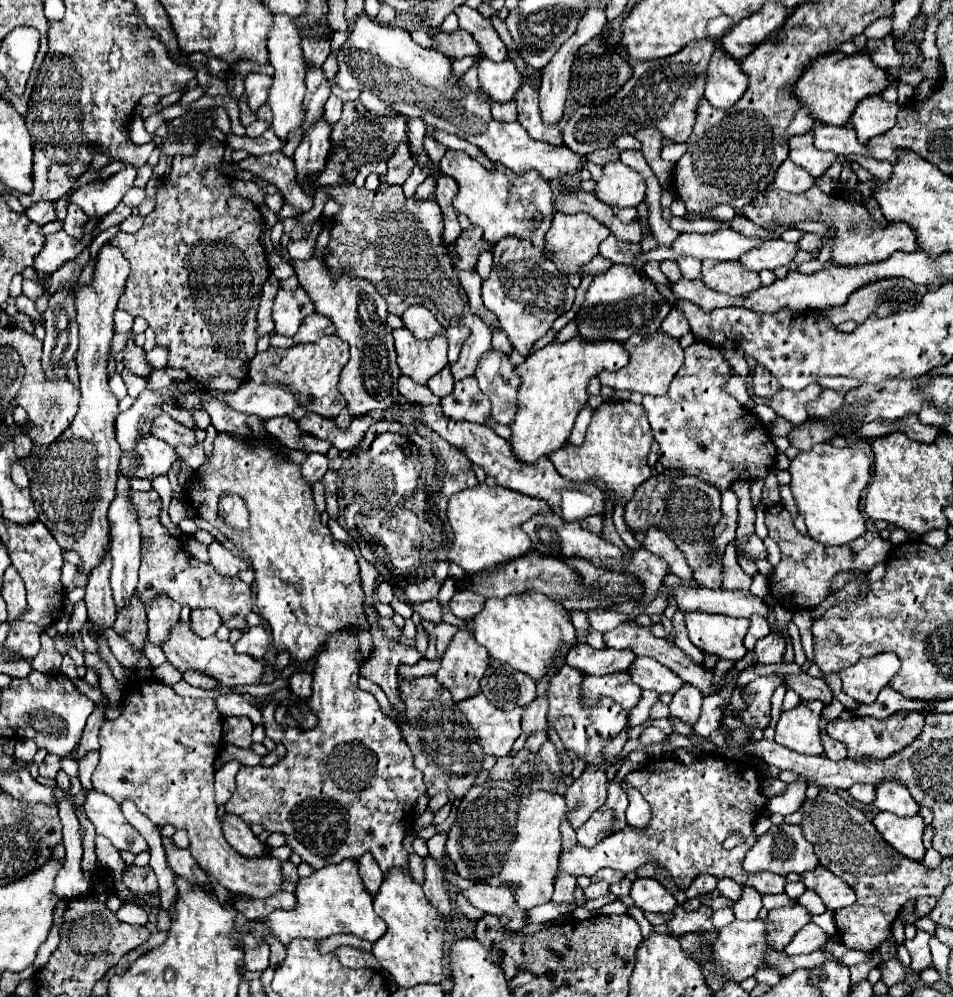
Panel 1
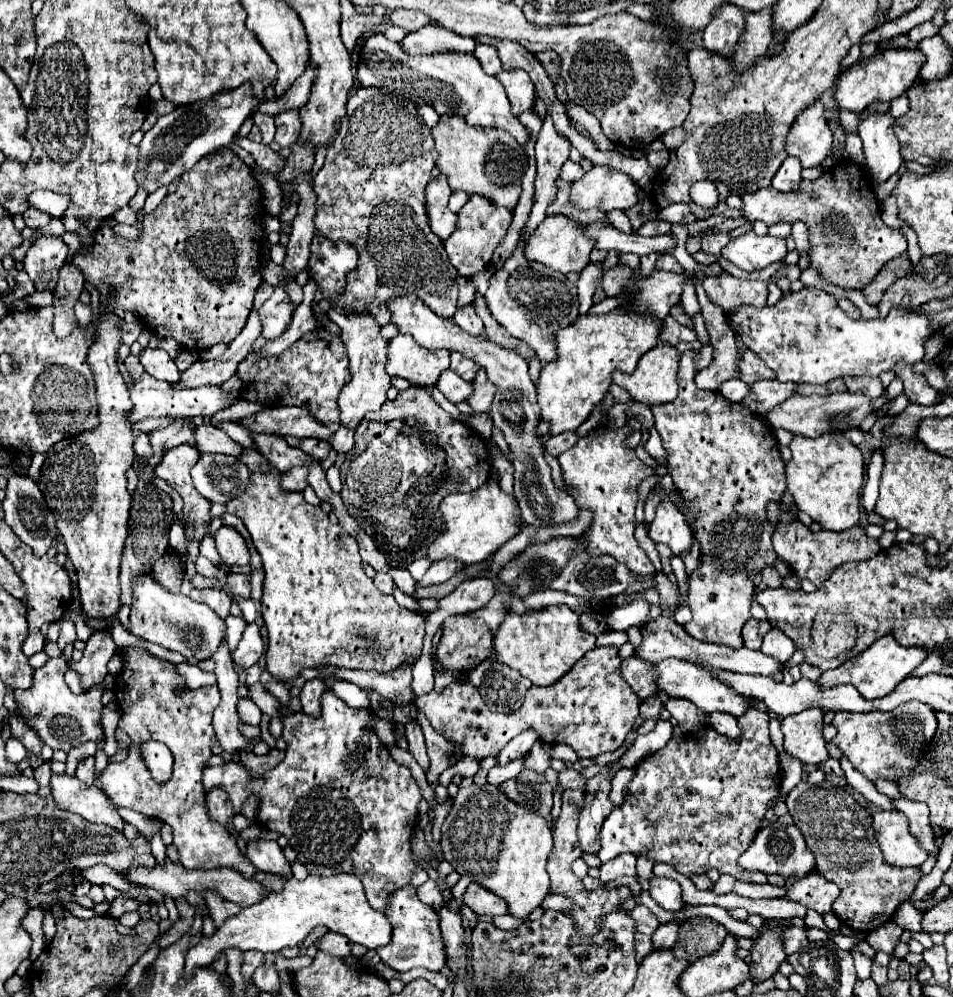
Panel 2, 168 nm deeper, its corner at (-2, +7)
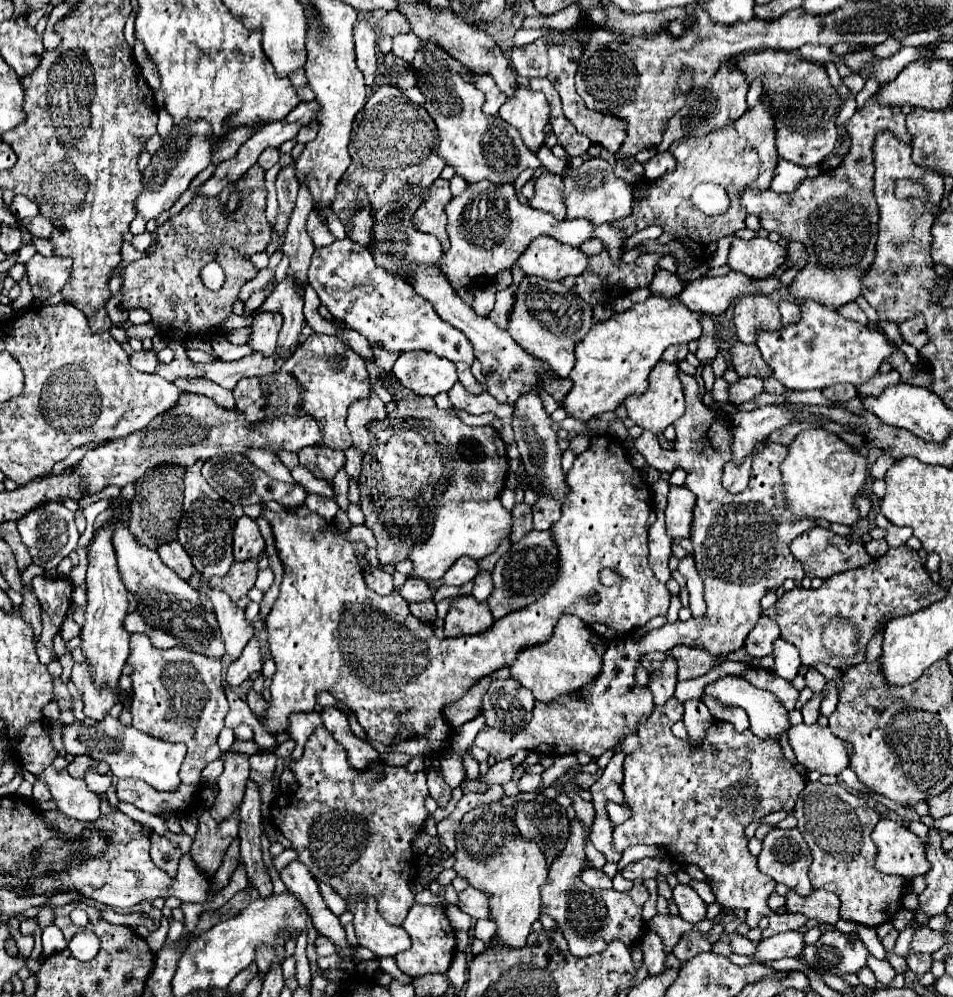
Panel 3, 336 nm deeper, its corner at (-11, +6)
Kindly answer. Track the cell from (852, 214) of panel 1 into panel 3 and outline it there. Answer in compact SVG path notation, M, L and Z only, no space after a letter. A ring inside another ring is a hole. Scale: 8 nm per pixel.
M868 98L862 108L856 110L856 114L846 122L846 130L852 138L852 150L850 154L830 172L824 172L816 178L806 178L796 192L792 194L776 194L772 190L746 190L742 196L742 208L748 214L758 214L762 228L768 232L778 232L786 240L798 240L806 246L808 252L808 264L796 274L794 282L788 286L790 294L794 296L796 304L806 300L816 300L822 306L840 308L846 302L854 302L862 292L862 276L872 266L874 254L876 254L876 240L878 240L878 206L872 196L874 188L874 138L876 134L890 130L900 140L904 140L908 146L912 144L912 138L908 138L906 130L906 116L902 114L900 106L880 106L876 98Z

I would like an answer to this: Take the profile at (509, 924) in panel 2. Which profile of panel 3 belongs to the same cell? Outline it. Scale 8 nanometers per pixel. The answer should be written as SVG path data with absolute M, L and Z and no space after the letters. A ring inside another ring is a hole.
M480 919L474 927L474 936L488 944L496 931L496 924L490 919Z

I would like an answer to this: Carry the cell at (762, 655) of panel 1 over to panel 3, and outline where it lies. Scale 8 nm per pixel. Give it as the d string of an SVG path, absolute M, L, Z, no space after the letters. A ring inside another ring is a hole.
M778 638L774 642L772 656L774 656L774 668L772 668L774 674L784 678L786 682L790 682L790 680L794 680L798 676L798 670L802 666L802 662L800 662L796 646L792 646L790 642Z

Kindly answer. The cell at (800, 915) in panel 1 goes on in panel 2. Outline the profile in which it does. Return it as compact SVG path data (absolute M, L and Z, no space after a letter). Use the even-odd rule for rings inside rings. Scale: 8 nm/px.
M775 925L765 929L753 943L751 949L751 959L753 959L753 967L751 967L751 975L753 981L765 981L769 979L781 961L785 961L785 953L783 953L783 945L781 945L781 937L783 931L789 929L789 925Z

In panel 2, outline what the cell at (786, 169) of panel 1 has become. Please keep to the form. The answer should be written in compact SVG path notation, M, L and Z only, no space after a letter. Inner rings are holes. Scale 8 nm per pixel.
M787 157L783 161L783 165L779 167L779 171L775 173L773 177L773 187L779 189L779 191L791 191L791 189L797 189L799 183L801 183L801 165L799 165L799 159L797 157Z

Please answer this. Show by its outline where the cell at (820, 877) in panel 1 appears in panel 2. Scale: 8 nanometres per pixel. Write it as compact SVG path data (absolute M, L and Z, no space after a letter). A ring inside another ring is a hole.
M811 871L803 879L787 879L787 899L797 901L809 909L815 909L817 913L829 913L833 901L839 897L839 887L831 881L827 881L823 875Z

